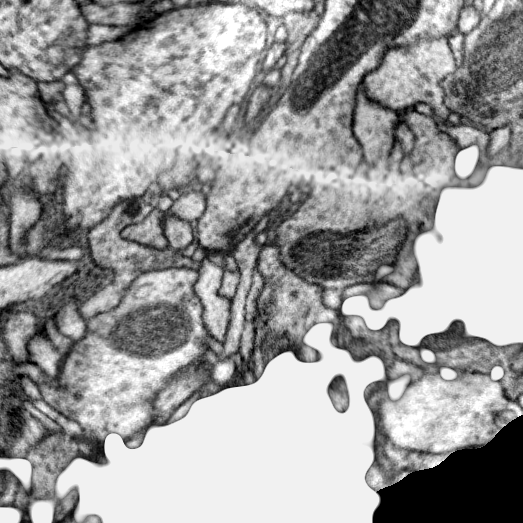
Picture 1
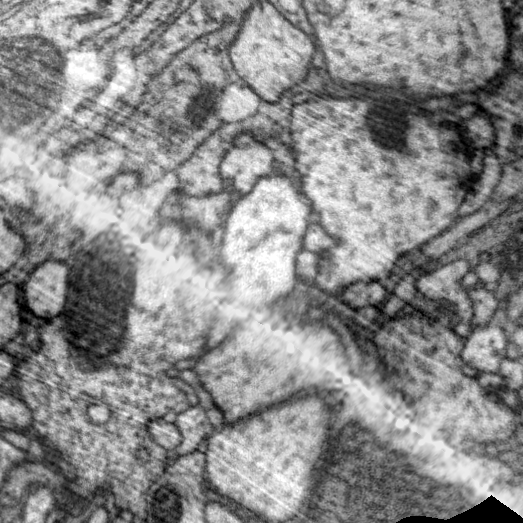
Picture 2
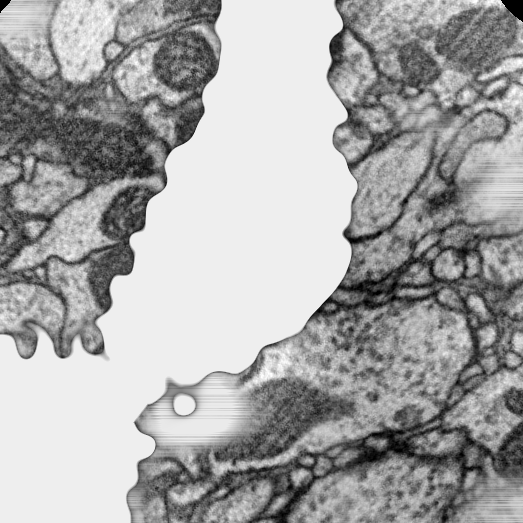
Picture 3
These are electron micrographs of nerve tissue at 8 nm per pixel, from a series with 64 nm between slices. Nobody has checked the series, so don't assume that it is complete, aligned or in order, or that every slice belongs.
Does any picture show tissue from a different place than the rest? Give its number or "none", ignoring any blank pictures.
2

